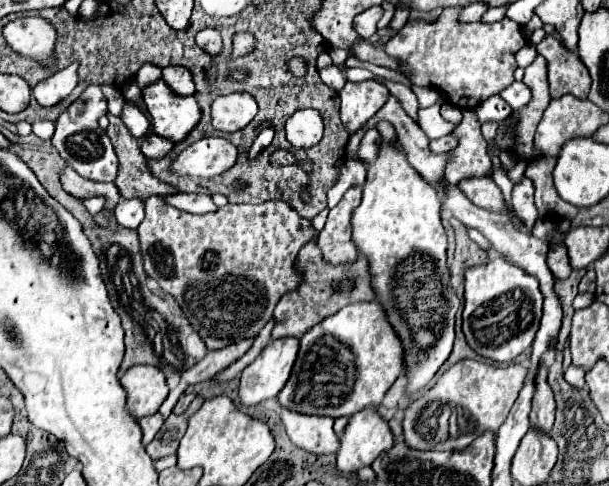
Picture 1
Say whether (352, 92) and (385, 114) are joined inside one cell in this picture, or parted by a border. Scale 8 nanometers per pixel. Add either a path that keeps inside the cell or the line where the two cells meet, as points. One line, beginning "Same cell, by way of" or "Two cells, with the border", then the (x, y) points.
Two cells, with the border (350, 136), (367, 125), (367, 122), (385, 106), (390, 95)

